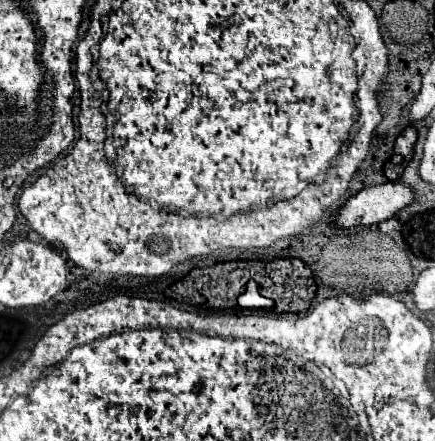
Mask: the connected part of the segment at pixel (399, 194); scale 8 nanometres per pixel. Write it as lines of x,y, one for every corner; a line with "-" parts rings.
386,182
386,184
378,184
378,186
372,186
372,188
364,188
360,190
356,196
352,196
338,212
338,218
336,218
336,224
342,228
350,228
350,226
358,226
358,224
364,224
364,226
370,226
370,224
380,224
380,222
386,222
390,218
394,218
402,208
410,206
414,202
414,188
408,186
408,184
402,184
402,182

